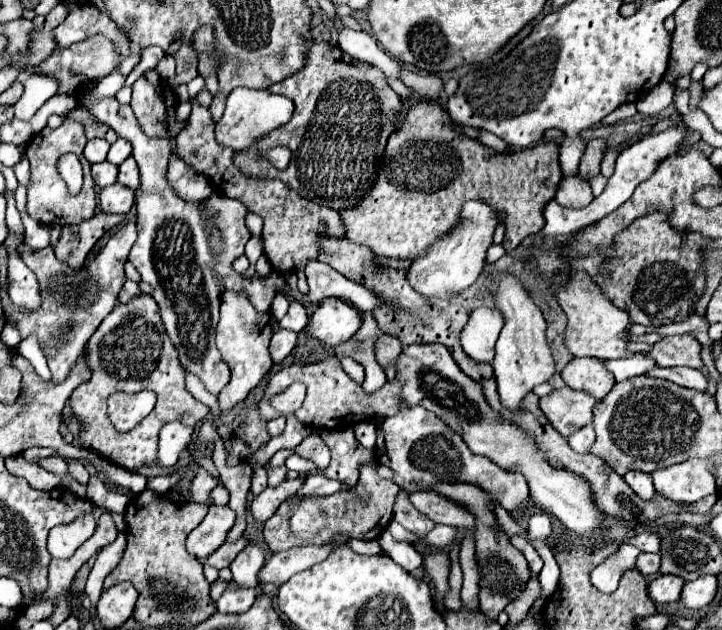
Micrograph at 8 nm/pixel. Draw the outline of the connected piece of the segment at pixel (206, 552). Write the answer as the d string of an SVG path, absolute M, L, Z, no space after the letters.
M211 505L203 523L189 533L187 551L195 555L199 561L205 561L205 557L209 557L225 543L233 523L235 523L235 511L231 511L229 507Z

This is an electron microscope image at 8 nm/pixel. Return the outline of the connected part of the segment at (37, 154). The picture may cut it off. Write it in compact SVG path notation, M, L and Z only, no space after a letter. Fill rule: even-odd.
M65 119L57 129L45 127L27 145L25 153L27 153L29 163L31 163L31 183L29 183L29 189L27 189L27 213L33 219L37 219L39 223L53 225L57 219L69 217L69 225L77 225L77 223L93 217L97 201L95 201L95 183L91 179L91 165L85 163L85 157L83 157L85 143L87 143L87 139L85 139L83 125L73 121L73 119ZM67 151L73 151L83 165L83 189L81 189L79 195L69 193L65 181L61 179L61 175L57 171L57 161Z

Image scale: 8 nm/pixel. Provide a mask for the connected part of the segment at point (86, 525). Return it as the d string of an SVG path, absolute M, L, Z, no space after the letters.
M91 513L79 517L69 525L55 527L49 533L49 553L55 559L69 559L75 553L75 549L93 535L93 531L95 531L95 519Z

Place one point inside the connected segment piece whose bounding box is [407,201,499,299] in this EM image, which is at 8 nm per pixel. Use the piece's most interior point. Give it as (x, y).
(454, 261)

